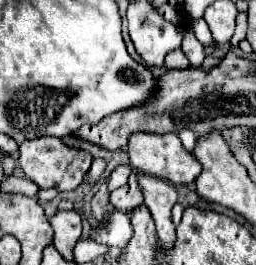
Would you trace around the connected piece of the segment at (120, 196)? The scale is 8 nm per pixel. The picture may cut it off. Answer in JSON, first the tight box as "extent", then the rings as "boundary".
{"extent":[109,170,143,214],"boundary":[[[135,170],[131,172],[127,186],[121,186],[117,192],[113,192],[109,202],[115,206],[115,210],[125,212],[125,214],[131,214],[137,206],[141,206],[143,194],[139,192],[139,186],[135,182]]]}

